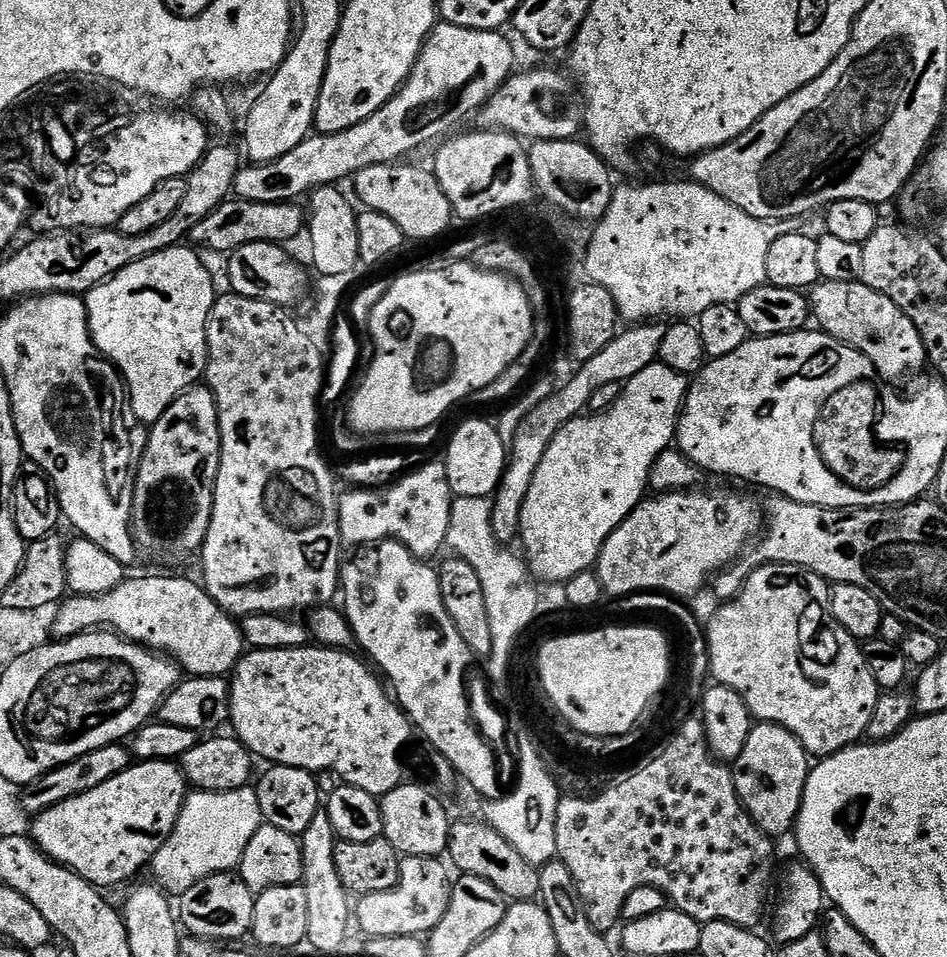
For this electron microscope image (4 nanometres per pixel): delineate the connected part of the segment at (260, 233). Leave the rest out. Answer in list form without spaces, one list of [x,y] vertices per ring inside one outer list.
[[[229,198],[224,201],[214,214],[202,218],[198,226],[194,226],[190,240],[201,249],[209,248],[212,252],[230,254],[236,248],[246,246],[250,242],[266,242],[267,244],[283,245],[284,240],[292,240],[303,233],[306,228],[306,212],[300,209],[296,202],[287,204],[271,204],[270,202],[250,202],[239,198]]]

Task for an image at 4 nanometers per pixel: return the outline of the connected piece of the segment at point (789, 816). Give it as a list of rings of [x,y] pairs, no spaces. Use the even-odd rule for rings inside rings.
[[[763,722],[753,727],[742,754],[734,761],[736,789],[745,810],[767,836],[779,838],[795,829],[809,771],[808,752],[790,730]]]

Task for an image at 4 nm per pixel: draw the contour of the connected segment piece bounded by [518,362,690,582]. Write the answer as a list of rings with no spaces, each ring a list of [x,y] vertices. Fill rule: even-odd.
[[[659,362],[651,364],[626,381],[620,397],[609,408],[603,412],[575,416],[554,434],[546,454],[542,454],[542,462],[538,462],[538,470],[534,474],[534,482],[530,482],[526,502],[522,502],[518,540],[524,543],[523,555],[533,577],[541,581],[567,582],[589,571],[600,559],[606,538],[610,538],[613,530],[645,499],[654,462],[673,447],[689,387],[689,377],[678,370],[670,370],[670,366]]]

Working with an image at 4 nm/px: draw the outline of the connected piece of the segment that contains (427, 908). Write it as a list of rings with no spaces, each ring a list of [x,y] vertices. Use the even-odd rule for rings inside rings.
[[[406,856],[400,862],[400,877],[398,882],[390,890],[382,890],[382,894],[370,894],[359,897],[354,908],[355,923],[360,923],[360,928],[365,932],[365,937],[381,936],[382,938],[394,938],[398,934],[410,934],[423,937],[431,933],[433,928],[442,922],[446,910],[450,906],[452,897],[453,877],[448,877],[449,865],[443,859],[434,856]]]

